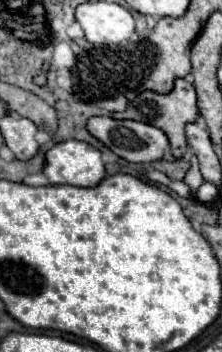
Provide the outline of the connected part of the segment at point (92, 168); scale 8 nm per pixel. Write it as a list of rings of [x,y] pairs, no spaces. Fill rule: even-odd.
[[[63,141],[47,151],[45,177],[53,185],[95,187],[107,175],[101,151],[83,141]]]

